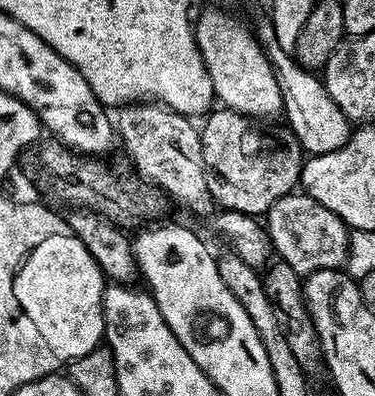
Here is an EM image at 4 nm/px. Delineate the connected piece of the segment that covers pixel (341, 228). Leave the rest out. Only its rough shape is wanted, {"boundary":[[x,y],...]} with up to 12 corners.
{"boundary":[[303,192],[264,215],[297,274],[347,265],[351,231]]}

